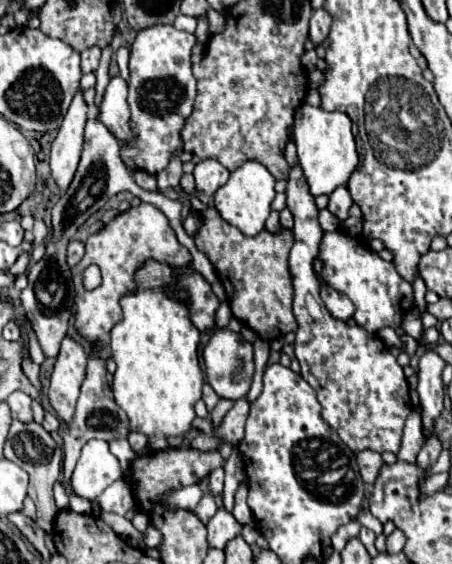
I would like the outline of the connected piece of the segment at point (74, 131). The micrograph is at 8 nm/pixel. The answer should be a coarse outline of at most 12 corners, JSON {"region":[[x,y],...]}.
{"region":[[72,99],[52,141],[50,173],[62,191],[80,161],[86,111]]}

